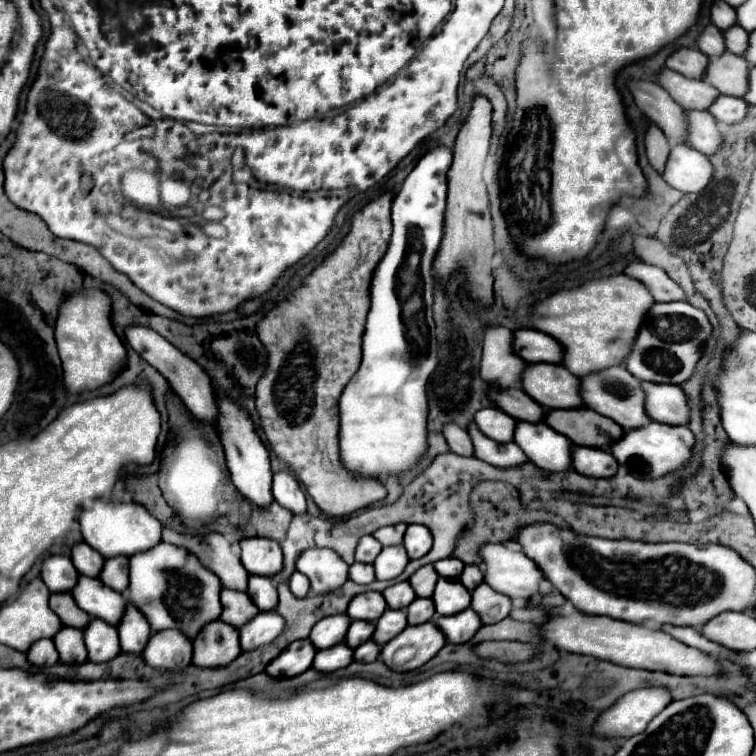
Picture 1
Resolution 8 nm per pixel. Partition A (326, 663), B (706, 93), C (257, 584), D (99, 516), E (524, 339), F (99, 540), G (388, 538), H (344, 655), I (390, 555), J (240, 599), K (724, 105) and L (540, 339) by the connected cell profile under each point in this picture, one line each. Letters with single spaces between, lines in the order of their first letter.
A H
B
C
D F
E L
G
I
J
K

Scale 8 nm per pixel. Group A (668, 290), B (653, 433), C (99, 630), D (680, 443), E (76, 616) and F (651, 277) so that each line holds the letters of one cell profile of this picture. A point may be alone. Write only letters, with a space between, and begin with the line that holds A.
A F
B D
C
E

